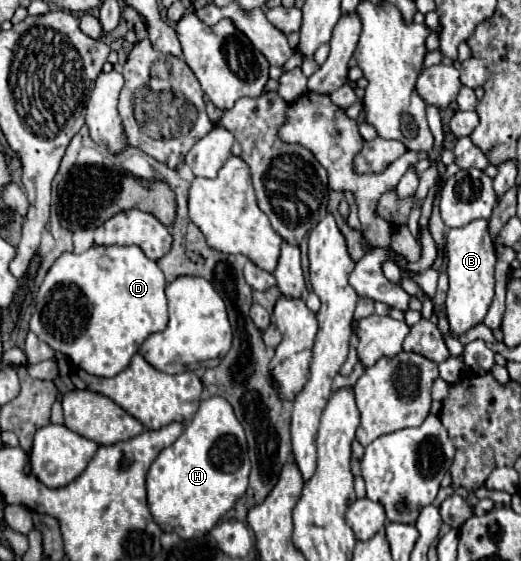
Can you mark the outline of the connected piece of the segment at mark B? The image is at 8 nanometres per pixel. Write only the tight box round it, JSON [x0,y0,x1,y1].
[446,219,496,337]

